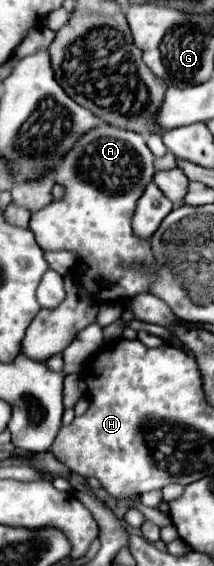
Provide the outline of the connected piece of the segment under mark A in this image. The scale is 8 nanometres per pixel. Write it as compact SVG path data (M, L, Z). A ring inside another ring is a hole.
M99 126L91 134L85 134L77 146L61 160L57 166L57 184L65 186L65 196L61 200L53 200L45 210L39 210L31 216L29 228L35 234L37 244L43 250L73 250L79 256L77 272L81 276L81 284L91 292L97 302L111 302L131 298L135 294L149 292L149 282L153 278L155 262L151 256L151 246L147 240L139 240L131 230L131 214L141 190L153 180L155 156L145 144L145 136L131 130L121 130L115 126ZM121 264L141 264L141 270L123 270Z

